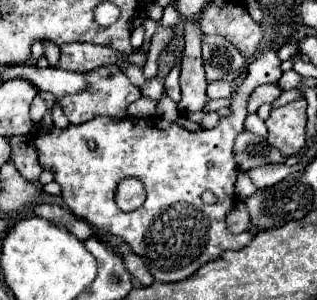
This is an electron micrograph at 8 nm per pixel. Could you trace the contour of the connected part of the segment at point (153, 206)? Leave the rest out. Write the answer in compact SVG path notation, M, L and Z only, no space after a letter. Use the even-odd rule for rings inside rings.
M284 16L278 22L274 22L272 28L274 28L272 40L262 50L262 54L254 62L248 64L248 76L242 80L242 84L232 94L232 102L228 106L230 116L220 118L216 128L188 132L174 122L166 122L164 118L158 120L158 118L126 116L124 120L116 122L108 116L98 116L86 124L68 126L66 130L54 128L52 132L38 134L34 138L38 156L40 156L40 164L42 164L42 168L52 168L56 172L56 182L62 186L62 198L68 204L68 208L76 216L90 222L94 228L104 228L104 230L124 238L130 244L130 248L144 260L146 268L150 270L150 274L154 276L156 282L180 282L180 280L192 276L206 262L218 258L222 252L240 250L252 240L252 234L248 234L248 232L232 234L226 228L224 218L230 212L232 204L236 204L234 184L236 184L236 176L238 176L238 166L234 162L232 146L234 146L234 138L240 134L240 130L244 130L244 120L248 116L248 110L246 110L248 98L254 88L258 88L262 84L276 84L280 80L282 60L278 58L278 50L284 44L288 44L290 36L298 30L298 22L292 20L290 16ZM90 140L96 140L96 150L92 150L88 146ZM110 174L114 174L118 178L138 178L144 184L146 202L142 204L142 208L132 210L132 212L122 212L116 206L114 194L118 188L118 180L108 180ZM204 190L212 190L216 194L218 202L214 206L202 204L200 196Z

